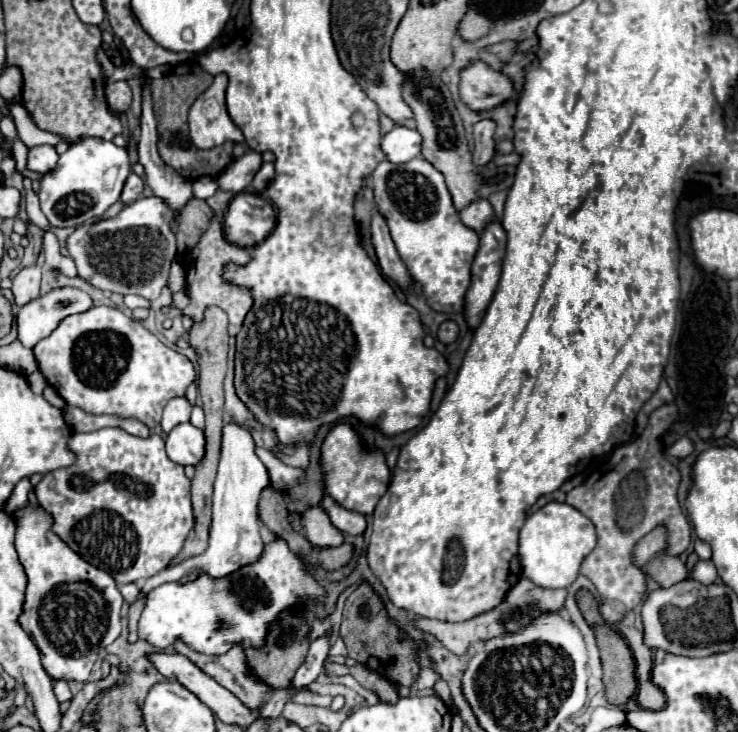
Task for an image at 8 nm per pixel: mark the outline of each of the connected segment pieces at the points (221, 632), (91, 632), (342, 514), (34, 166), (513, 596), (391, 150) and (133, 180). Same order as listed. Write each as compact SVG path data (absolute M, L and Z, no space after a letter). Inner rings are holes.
M274 535L272 541L264 543L258 561L226 577L214 579L206 571L200 571L192 581L170 581L152 589L146 595L146 605L138 621L138 637L158 651L164 651L176 641L204 655L222 655L236 643L262 649L268 627L276 623L282 611L300 609L308 615L306 611L310 611L312 603L320 605L324 599L326 589L306 571L306 565L290 551L288 543Z
M22 505L12 513L16 519L16 551L20 555L20 563L28 573L28 589L26 589L26 603L24 613L20 617L20 625L32 637L36 647L42 655L42 665L50 677L56 679L76 679L86 681L90 669L98 657L98 653L108 647L120 635L120 609L122 609L122 595L108 573L88 565L78 553L74 553L54 531L52 531L52 517L40 505Z
M330 497L322 499L322 507L328 511L328 515L332 517L332 523L344 531L344 533L362 533L364 531L364 515L360 513L352 513L342 509L340 505L336 505Z
M36 145L28 151L28 169L38 173L48 173L48 169L54 169L58 161L58 153L52 145Z
M522 577L508 591L504 601L496 609L492 609L488 613L476 615L476 617L472 617L472 619L468 619L464 623L444 623L444 621L434 621L434 619L424 619L422 617L422 619L416 619L414 625L424 633L434 635L454 655L464 655L474 641L490 641L494 637L502 637L506 633L516 633L516 631L526 627L532 619L536 619L542 613L552 613L552 611L556 613L556 611L564 609L566 595L568 595L566 589L542 589L542 587L534 585L532 581L528 581L526 577Z
M396 125L390 133L382 137L382 149L390 163L402 165L414 157L420 155L422 137L416 129L408 129L402 125Z
M130 175L128 179L126 179L126 185L124 185L124 191L122 191L122 201L124 203L132 203L132 201L136 201L138 199L138 195L142 193L142 189L144 189L144 181L138 177L138 175Z

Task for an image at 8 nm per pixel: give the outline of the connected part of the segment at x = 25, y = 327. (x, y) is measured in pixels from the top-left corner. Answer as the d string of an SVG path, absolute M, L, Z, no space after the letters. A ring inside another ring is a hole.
M58 287L46 295L36 297L18 311L18 339L24 347L36 347L36 343L48 337L62 319L84 313L92 307L92 297L76 287Z

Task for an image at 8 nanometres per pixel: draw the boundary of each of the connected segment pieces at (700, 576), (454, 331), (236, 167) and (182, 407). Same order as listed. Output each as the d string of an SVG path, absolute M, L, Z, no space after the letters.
M698 561L696 567L694 567L694 571L692 571L692 579L700 581L704 585L714 583L716 577L718 577L718 573L716 573L716 567L714 567L712 561Z
M444 321L440 327L438 327L438 339L442 343L452 343L454 339L458 337L458 325L454 321Z
M246 151L244 155L236 157L224 169L224 173L218 177L220 189L232 191L232 193L242 193L252 183L252 179L258 173L260 165L262 165L262 153L258 153L258 151Z
M186 397L170 399L164 407L164 413L162 413L162 421L160 421L162 429L168 433L168 429L172 429L172 425L190 421L190 411L192 411L192 405L188 403Z

